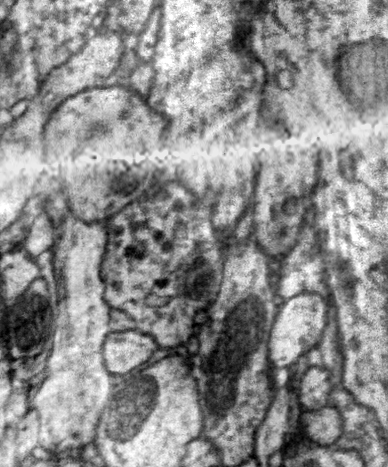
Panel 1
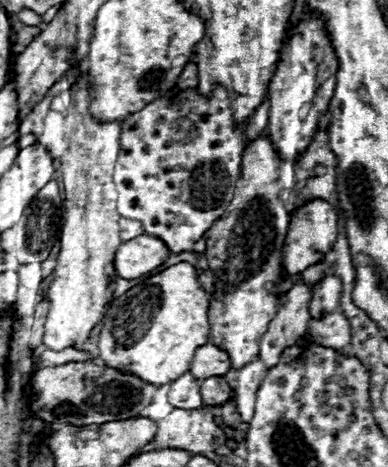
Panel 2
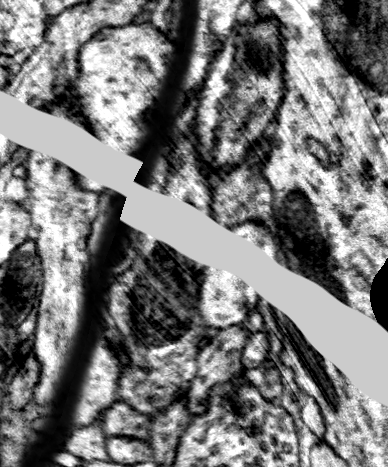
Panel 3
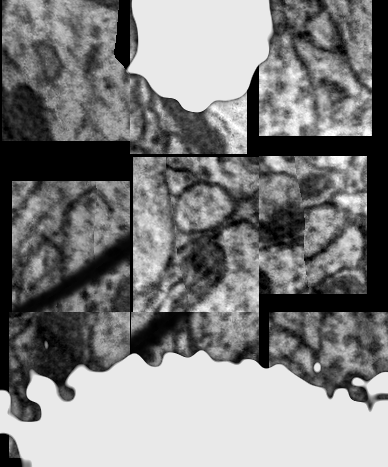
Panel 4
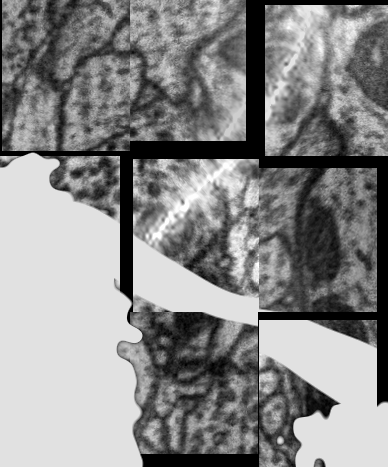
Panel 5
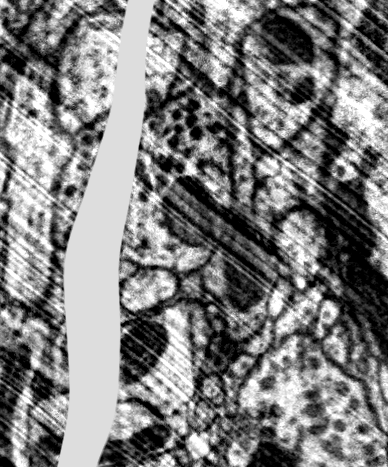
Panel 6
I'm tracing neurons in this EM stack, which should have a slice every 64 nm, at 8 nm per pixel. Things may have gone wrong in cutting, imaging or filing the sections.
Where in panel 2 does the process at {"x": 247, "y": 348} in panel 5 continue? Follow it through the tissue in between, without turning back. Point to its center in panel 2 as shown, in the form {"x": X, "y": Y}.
{"x": 280, "y": 335}

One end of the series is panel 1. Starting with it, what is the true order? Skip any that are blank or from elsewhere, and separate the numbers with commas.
1, 2, 3, 4, 6, 5

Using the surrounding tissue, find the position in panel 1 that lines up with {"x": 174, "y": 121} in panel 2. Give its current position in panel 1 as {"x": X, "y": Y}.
{"x": 163, "y": 210}

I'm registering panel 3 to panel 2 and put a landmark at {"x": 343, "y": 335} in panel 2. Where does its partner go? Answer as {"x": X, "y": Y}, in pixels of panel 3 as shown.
{"x": 271, "y": 391}

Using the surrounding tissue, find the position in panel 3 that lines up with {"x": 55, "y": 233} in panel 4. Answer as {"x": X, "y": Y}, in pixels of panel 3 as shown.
{"x": 78, "y": 71}

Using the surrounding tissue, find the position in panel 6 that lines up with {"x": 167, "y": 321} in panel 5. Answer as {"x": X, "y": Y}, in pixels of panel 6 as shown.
{"x": 223, "y": 280}

